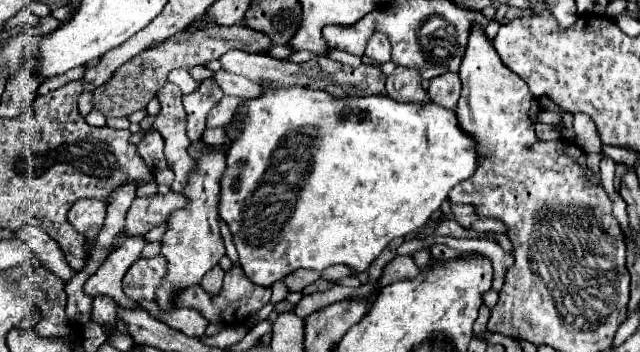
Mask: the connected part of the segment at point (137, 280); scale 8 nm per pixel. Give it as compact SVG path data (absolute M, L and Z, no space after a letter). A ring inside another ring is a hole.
M164 257L138 259L124 277L124 293L132 301L152 301L156 299L156 287L164 283L168 271L168 261Z

